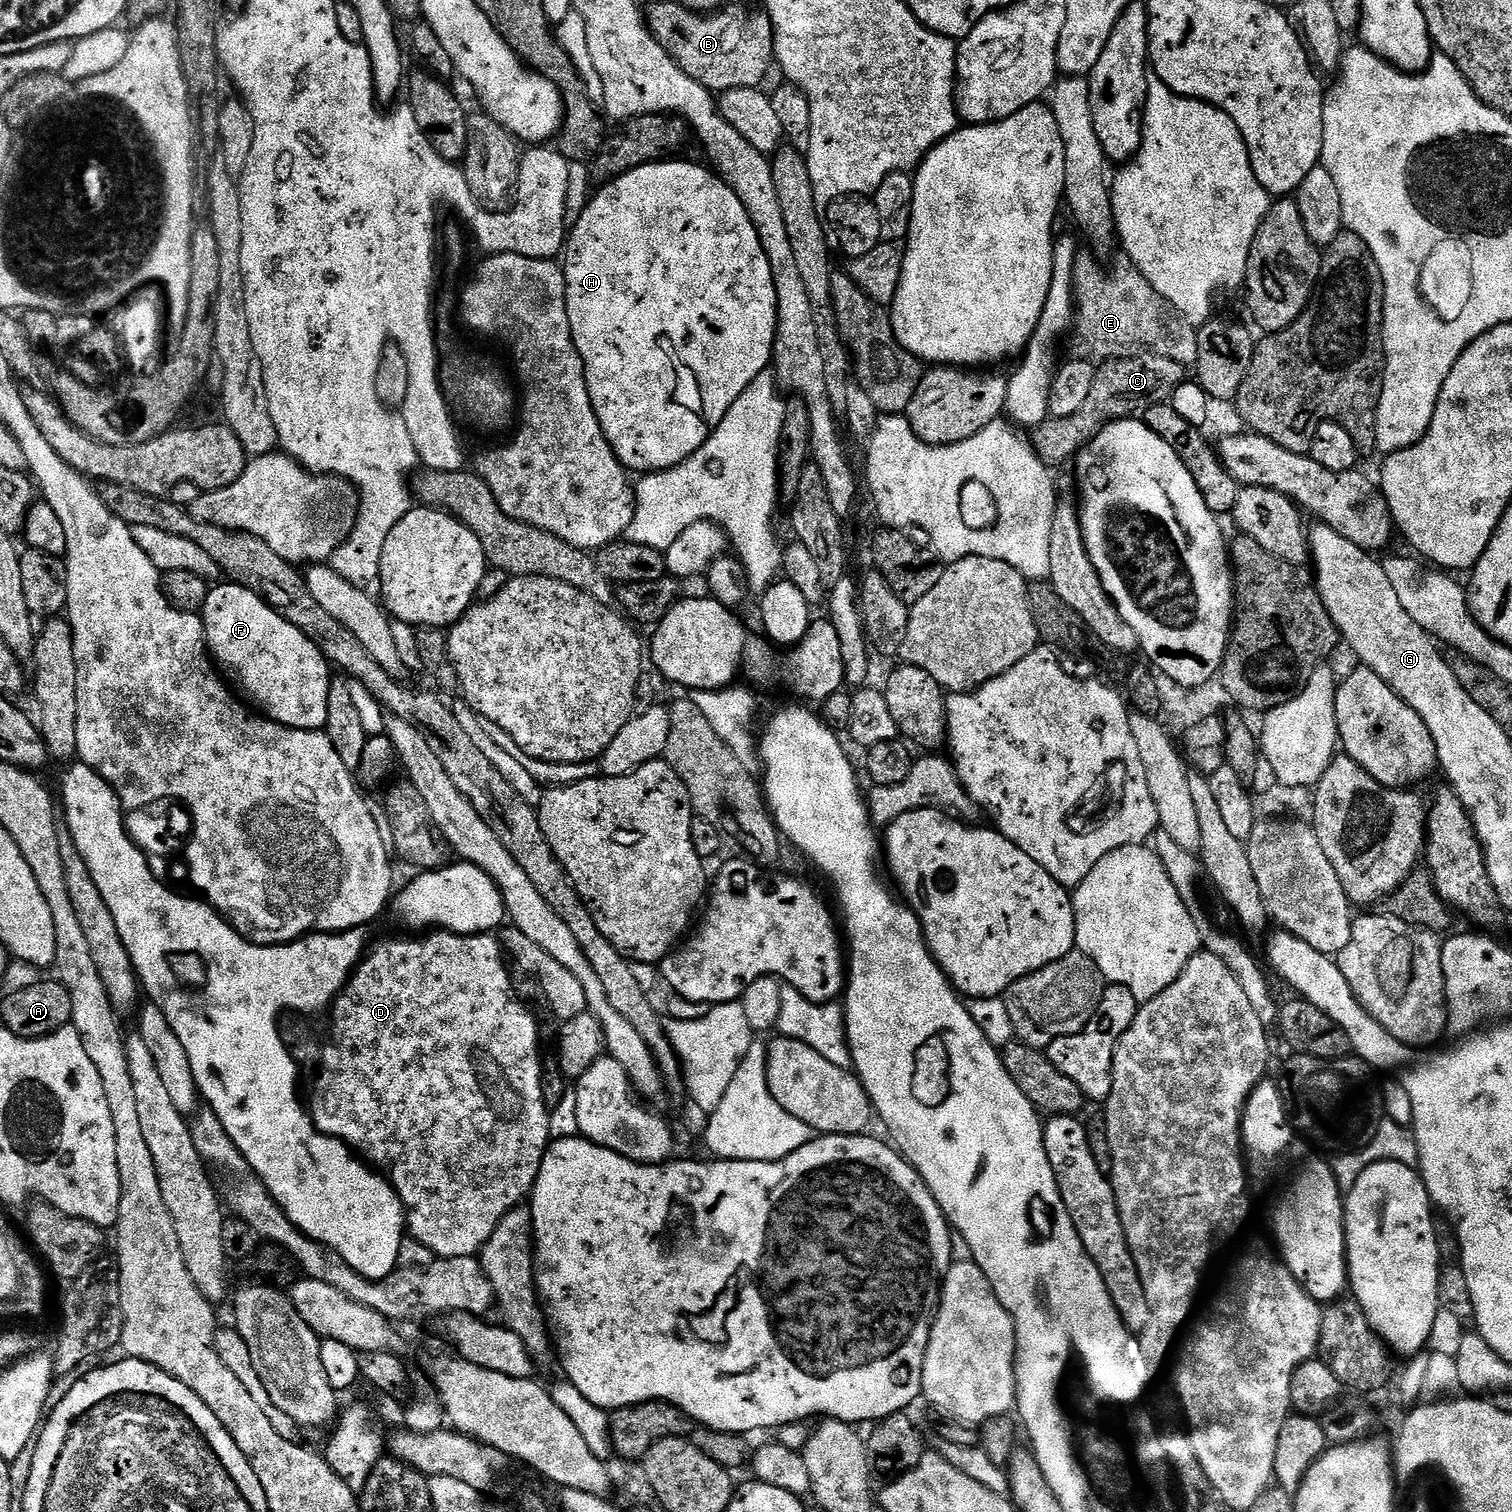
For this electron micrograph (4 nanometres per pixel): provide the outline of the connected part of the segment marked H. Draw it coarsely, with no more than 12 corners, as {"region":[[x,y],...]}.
{"region":[[631,168],[562,249],[632,474],[769,371],[776,287],[715,171]]}

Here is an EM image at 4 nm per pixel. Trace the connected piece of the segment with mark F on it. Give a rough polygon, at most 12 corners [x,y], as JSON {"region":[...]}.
{"region":[[209,587],[204,643],[267,719],[323,729],[334,672],[262,597]]}

